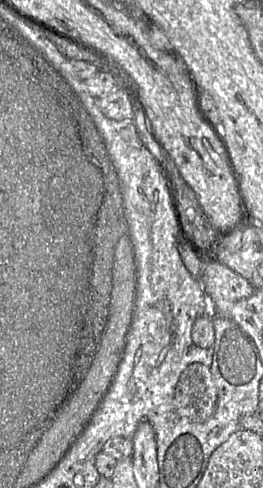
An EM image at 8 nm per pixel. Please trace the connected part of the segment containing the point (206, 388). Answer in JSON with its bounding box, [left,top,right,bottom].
[175,363,217,423]

